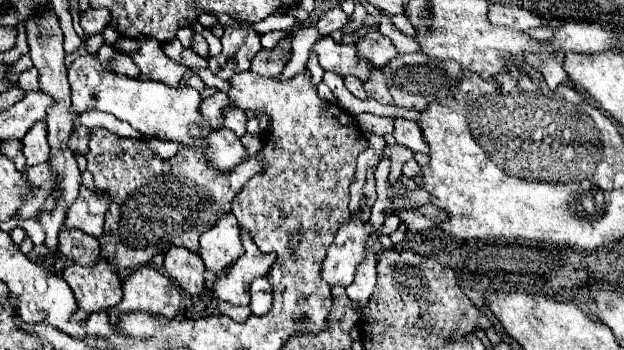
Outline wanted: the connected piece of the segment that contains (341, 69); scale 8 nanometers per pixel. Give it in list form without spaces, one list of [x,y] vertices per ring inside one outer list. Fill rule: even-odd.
[[[322,36],[320,40],[314,42],[312,52],[318,56],[320,66],[324,70],[336,72],[340,76],[358,76],[360,80],[366,80],[368,72],[372,70],[364,60],[356,58],[356,48],[354,44],[336,44],[332,36]]]

